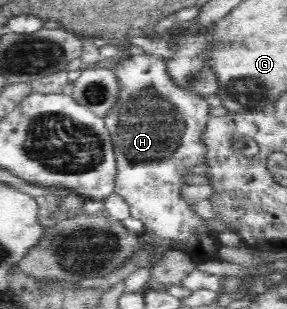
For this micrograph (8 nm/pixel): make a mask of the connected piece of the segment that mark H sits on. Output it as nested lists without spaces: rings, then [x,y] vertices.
[[[147,53],[128,55],[111,69],[119,83],[118,102],[103,119],[110,132],[116,156],[114,194],[124,198],[131,208],[131,218],[143,222],[145,230],[151,230],[157,239],[177,241],[180,244],[177,249],[185,251],[196,264],[219,261],[218,250],[222,246],[219,233],[212,232],[212,222],[207,227],[207,220],[196,215],[193,209],[195,202],[187,203],[181,195],[181,186],[184,184],[182,176],[188,174],[186,168],[203,164],[205,160],[206,148],[201,137],[211,118],[210,104],[203,96],[175,84],[167,71],[165,59],[161,57]]]

